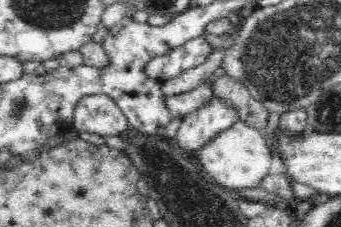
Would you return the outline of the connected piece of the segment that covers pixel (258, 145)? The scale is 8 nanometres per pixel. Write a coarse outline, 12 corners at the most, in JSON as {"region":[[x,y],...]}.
{"region":[[238,120],[193,157],[211,181],[256,188],[272,151],[263,131]]}

